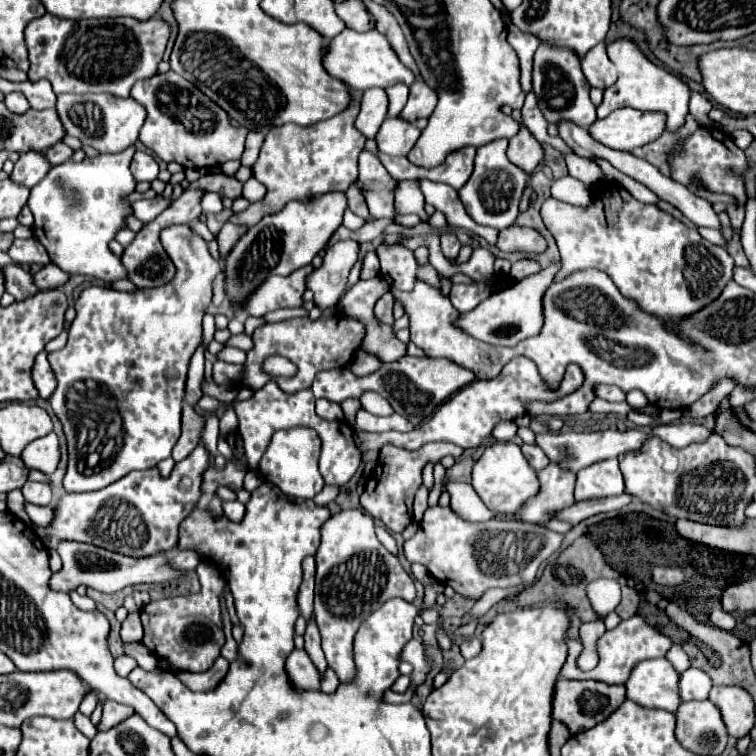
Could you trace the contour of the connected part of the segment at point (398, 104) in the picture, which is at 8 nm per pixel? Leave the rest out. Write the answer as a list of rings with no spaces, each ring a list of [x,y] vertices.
[[[393,84],[393,86],[385,88],[385,92],[387,92],[387,98],[389,98],[389,112],[387,112],[387,116],[397,116],[403,110],[405,102],[407,102],[409,86]]]

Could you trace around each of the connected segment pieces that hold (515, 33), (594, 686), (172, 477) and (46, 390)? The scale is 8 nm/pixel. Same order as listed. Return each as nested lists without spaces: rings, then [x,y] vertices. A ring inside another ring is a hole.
[[[513,24],[509,26],[507,40],[509,40],[509,44],[513,46],[513,50],[519,56],[519,64],[521,64],[521,78],[519,78],[519,82],[521,82],[521,90],[525,94],[529,94],[531,92],[531,62],[533,62],[535,50],[539,48],[539,42],[533,36],[523,34],[521,30],[513,28]]]
[[[559,678],[553,690],[553,720],[563,722],[571,734],[589,730],[591,726],[605,720],[625,700],[625,686],[609,686],[595,680],[567,680]]]
[[[199,444],[185,460],[177,462],[173,472],[163,478],[157,468],[129,472],[105,490],[89,494],[67,494],[57,498],[49,526],[33,526],[37,536],[51,546],[55,542],[89,542],[101,548],[117,550],[125,556],[151,556],[161,550],[173,550],[181,518],[201,498],[201,474],[209,464],[207,450]]]
[[[41,352],[41,354],[37,354],[37,358],[35,358],[33,382],[35,382],[35,388],[39,390],[39,396],[41,396],[43,400],[49,400],[51,394],[55,392],[57,380],[55,380],[55,374],[53,374],[49,362],[47,362],[47,352]]]

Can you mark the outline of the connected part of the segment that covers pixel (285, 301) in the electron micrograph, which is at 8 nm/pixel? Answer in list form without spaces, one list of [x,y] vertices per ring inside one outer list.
[[[309,264],[285,278],[273,276],[263,282],[249,302],[245,304],[245,314],[249,316],[265,316],[277,308],[301,308],[303,306],[303,292],[307,290],[305,278],[315,268]]]

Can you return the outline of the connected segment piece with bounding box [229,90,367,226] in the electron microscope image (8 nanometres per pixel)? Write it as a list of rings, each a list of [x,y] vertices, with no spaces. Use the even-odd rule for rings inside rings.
[[[349,90],[351,100],[349,106],[337,114],[331,120],[325,122],[317,122],[313,126],[297,126],[297,124],[285,124],[285,126],[277,126],[277,130],[269,130],[269,134],[265,136],[263,148],[259,152],[259,158],[253,166],[253,176],[267,186],[267,194],[261,202],[251,203],[247,210],[234,214],[229,221],[236,224],[253,226],[257,224],[265,214],[273,214],[277,210],[281,210],[289,200],[301,200],[307,196],[321,196],[327,192],[345,192],[355,180],[357,180],[357,156],[359,152],[365,148],[365,136],[355,128],[355,118],[357,118],[357,110],[361,106],[361,94],[359,90]]]

